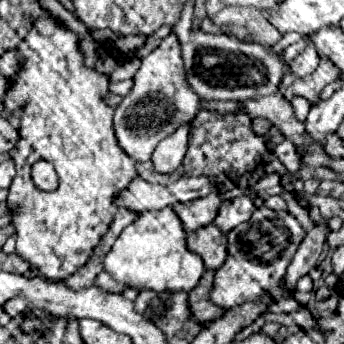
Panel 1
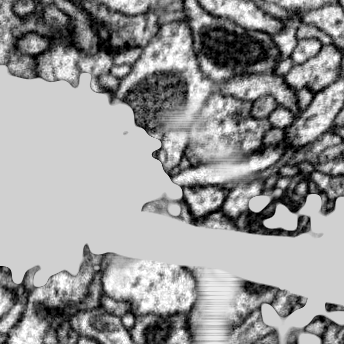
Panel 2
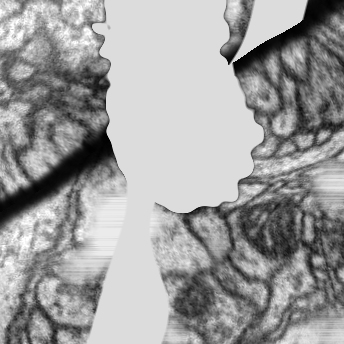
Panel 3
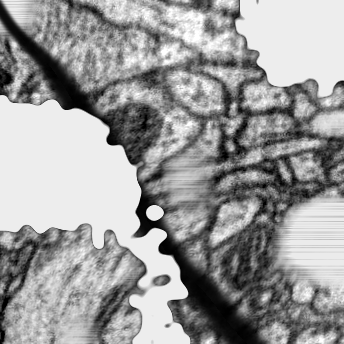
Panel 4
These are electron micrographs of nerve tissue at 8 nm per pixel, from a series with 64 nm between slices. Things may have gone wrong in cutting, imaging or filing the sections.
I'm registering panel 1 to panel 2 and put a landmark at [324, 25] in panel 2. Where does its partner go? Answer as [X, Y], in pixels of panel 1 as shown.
[319, 42]

